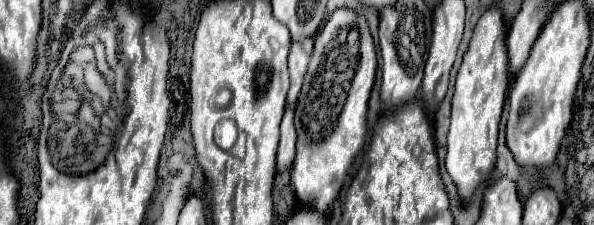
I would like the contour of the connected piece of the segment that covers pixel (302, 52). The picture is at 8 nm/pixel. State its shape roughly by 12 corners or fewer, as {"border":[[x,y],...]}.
{"border":[[313,39],[291,43],[287,103],[293,107],[313,51]]}

